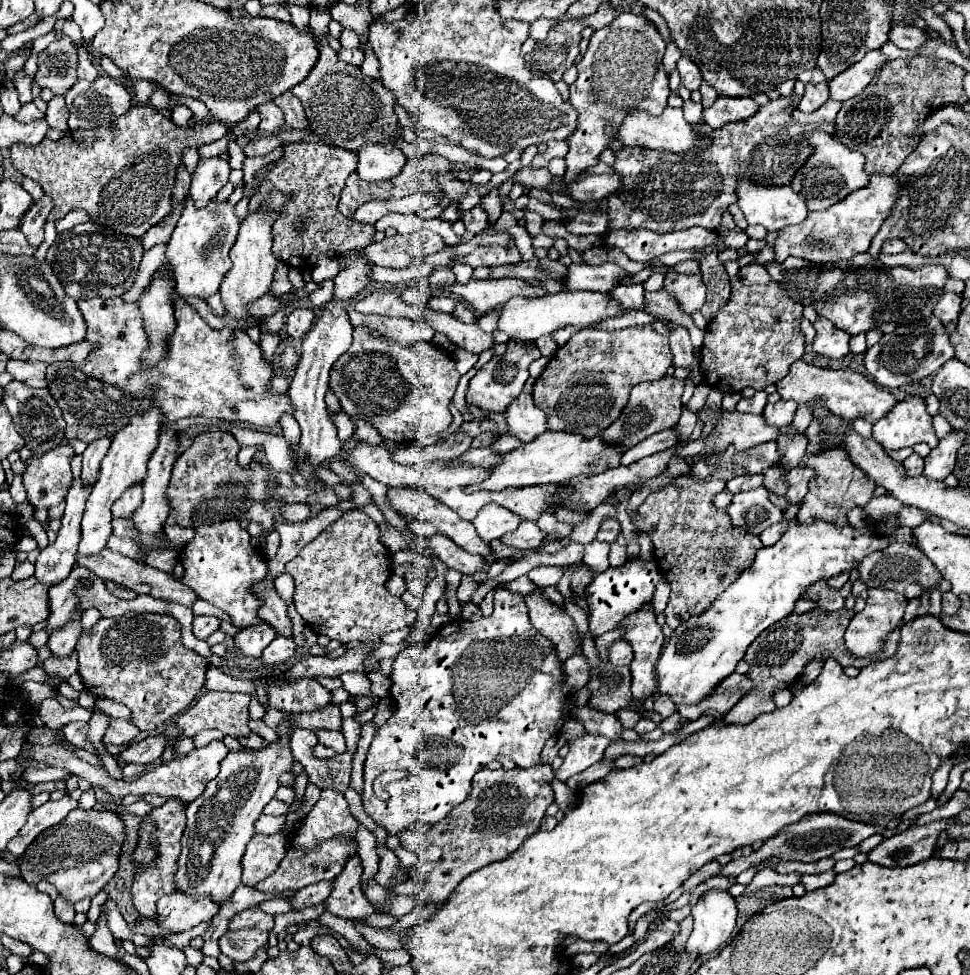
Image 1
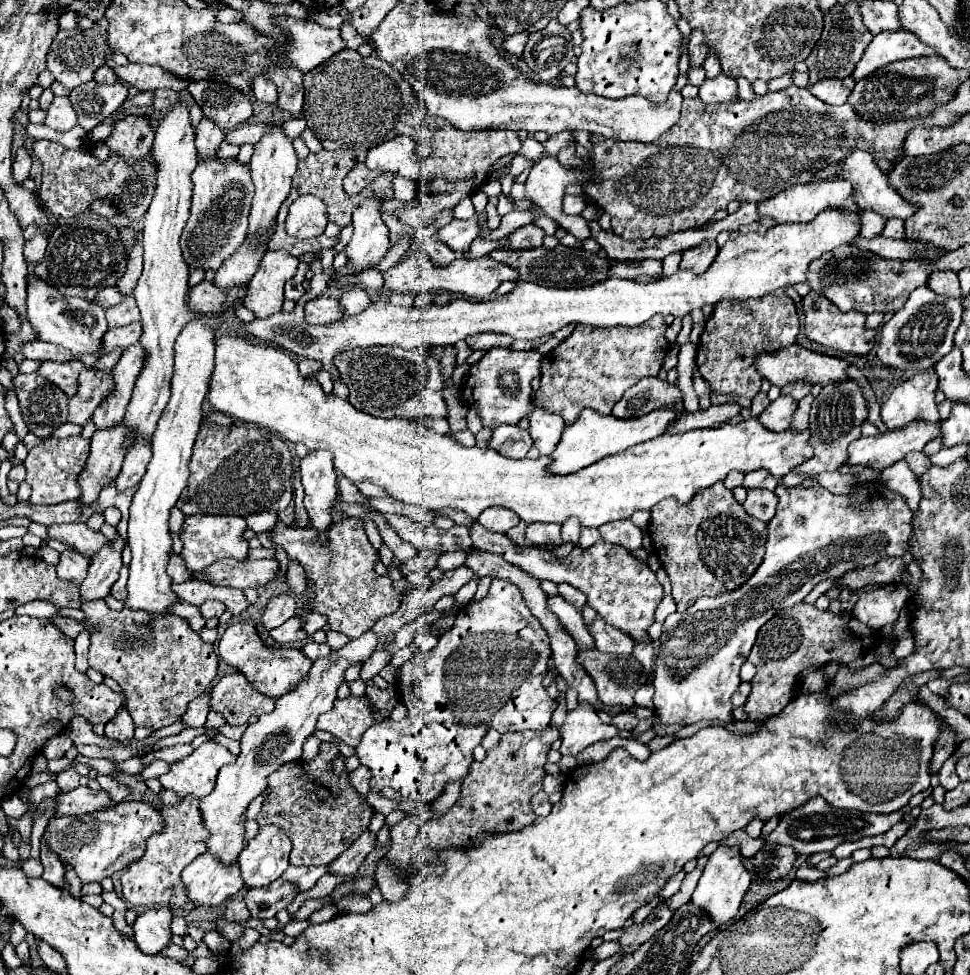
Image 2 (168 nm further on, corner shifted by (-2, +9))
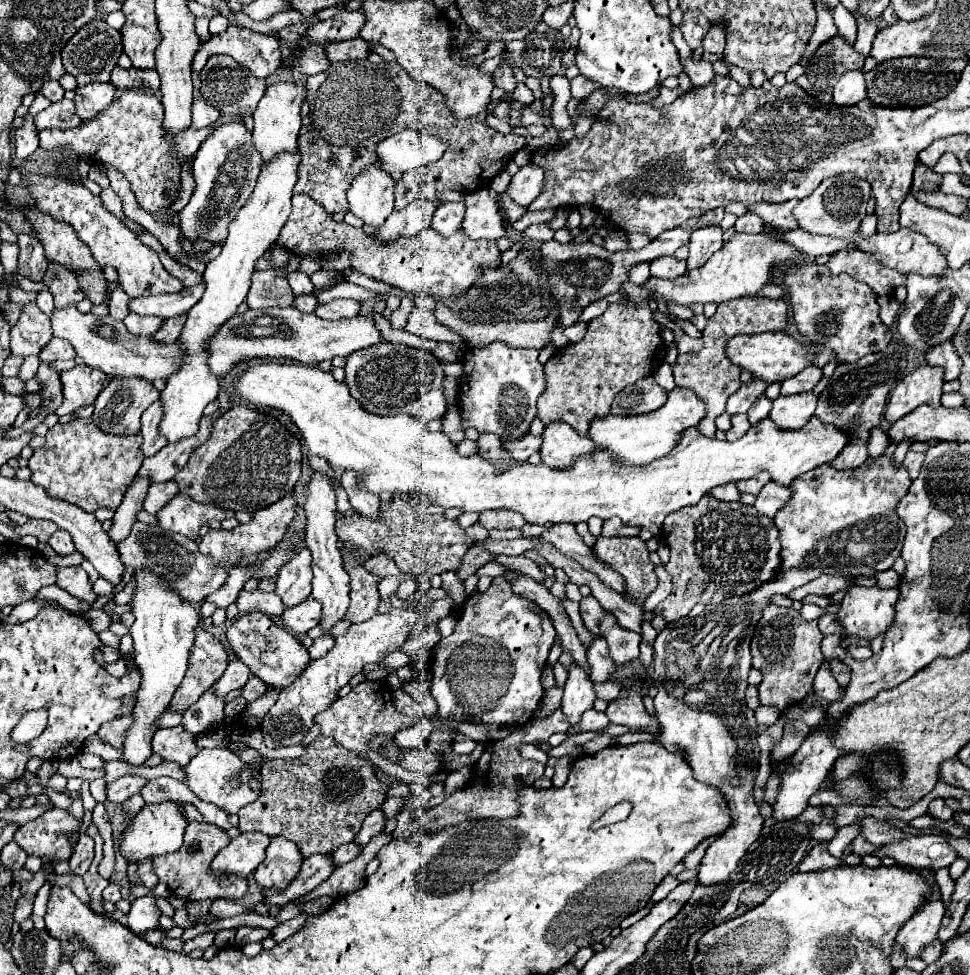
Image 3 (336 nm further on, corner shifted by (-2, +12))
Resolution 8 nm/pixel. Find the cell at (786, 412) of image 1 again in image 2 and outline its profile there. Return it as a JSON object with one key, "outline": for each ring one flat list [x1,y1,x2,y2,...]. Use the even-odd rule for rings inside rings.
{"outline":[[790,383,790,385,782,387,782,393,790,395,796,401,800,401,800,399,804,399,810,393,810,385,808,383]]}

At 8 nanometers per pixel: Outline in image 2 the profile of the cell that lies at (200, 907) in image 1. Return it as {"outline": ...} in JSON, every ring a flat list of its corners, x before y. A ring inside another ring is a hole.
{"outline":[[208,853,182,871,182,883,188,901,196,907,216,907,244,887,238,863,224,867]]}

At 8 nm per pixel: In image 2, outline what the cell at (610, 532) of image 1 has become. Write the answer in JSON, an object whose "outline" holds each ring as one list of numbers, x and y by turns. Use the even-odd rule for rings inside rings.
{"outline":[[622,519,616,523,604,523,604,527,600,527,598,531,604,541,622,545,628,551,636,551,642,547,642,531,630,519,626,519,626,521]]}

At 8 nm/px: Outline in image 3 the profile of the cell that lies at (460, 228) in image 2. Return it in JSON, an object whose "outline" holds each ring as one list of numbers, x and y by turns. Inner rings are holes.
{"outline":[[480,188,474,192,464,194,466,202,466,218,462,222,462,230,478,240,498,240,506,234,504,226,504,214,500,212,500,204,494,196,490,196,488,188]]}

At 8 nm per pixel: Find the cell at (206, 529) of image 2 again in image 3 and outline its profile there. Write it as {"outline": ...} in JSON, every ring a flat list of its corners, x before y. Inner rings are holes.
{"outline":[[176,494,158,514,156,514,156,520,158,520,158,526,164,528,164,530,170,530,170,532,178,532,182,536,188,536,192,540,198,538,198,530,212,522,212,520,218,520,222,522,224,518,230,518,234,516,230,510,222,512,220,508,216,506,210,506,210,504,200,504,200,502,194,502,190,496,184,496,184,494]]}

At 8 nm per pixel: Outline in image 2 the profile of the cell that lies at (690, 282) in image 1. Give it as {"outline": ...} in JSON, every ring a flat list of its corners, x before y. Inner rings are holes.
{"outline":[[706,241,698,247,692,247,688,251,682,253,682,261,680,261,680,269,690,269,692,273,704,273,710,265,712,259,716,257,716,241]]}

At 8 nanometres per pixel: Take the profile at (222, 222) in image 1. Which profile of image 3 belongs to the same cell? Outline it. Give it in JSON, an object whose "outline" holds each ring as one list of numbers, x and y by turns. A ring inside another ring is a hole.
{"outline":[[232,120,214,124,212,134,202,142,200,150,194,156,194,194,188,206,180,210,182,230,190,242,202,238,212,240,216,244,224,244,228,236,228,224,250,198,260,168,260,152,256,152,256,148,252,146,252,132,246,130,244,122]]}

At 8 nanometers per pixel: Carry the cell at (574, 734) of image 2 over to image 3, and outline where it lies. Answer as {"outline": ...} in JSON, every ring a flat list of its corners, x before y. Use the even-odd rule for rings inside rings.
{"outline":[[576,662,568,668,568,680,564,686,564,698,562,698,562,712,568,716,570,724,578,724,582,714,592,708,596,700,594,684,584,668,580,668]]}

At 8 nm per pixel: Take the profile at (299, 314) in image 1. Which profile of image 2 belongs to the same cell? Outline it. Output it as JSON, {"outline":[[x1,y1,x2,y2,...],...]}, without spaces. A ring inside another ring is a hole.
{"outline":[[316,297,304,305,304,319,312,325,328,325,342,317,342,311,338,307,336,299,328,297]]}

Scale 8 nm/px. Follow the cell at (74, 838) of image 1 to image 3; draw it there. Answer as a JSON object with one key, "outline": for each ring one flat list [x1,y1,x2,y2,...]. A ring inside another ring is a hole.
{"outline":[[168,800,168,802,160,802,160,804,146,804,134,818,134,824,128,830,124,830,122,842,120,842,120,852,128,862,140,862,148,856,176,852,182,846,182,836,184,836,186,826,188,826,188,820,178,802]]}

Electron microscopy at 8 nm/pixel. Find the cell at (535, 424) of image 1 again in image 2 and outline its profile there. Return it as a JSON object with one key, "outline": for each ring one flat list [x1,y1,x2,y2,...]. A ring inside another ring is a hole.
{"outline":[[532,395,532,411,528,413,528,421,530,421,530,435,534,439,534,445,538,447,538,451,542,455,550,455,556,447,556,443,560,441,560,433,564,429,564,419,556,413,544,411,544,407,540,407]]}

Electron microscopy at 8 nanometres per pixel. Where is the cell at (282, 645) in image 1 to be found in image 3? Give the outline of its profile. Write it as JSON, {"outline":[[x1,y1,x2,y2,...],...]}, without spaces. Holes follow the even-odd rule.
{"outline":[[308,598,308,600,304,600,304,604,298,604,296,608,288,608,282,616,282,624,284,624,284,628,288,628,296,634,306,634,310,628,314,628,318,624,320,612,322,612,320,602,314,598]]}

